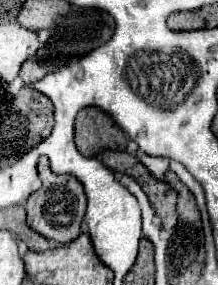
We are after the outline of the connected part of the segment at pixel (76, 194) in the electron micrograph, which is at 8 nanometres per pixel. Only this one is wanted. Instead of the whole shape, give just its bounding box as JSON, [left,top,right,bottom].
[25,156,87,244]

